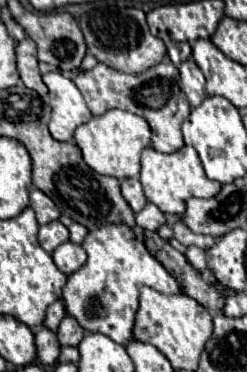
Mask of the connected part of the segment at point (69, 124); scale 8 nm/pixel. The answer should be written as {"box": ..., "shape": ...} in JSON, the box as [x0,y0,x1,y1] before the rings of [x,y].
{"box":[43,71,93,141],"shape":[[[59,71],[43,75],[43,83],[49,87],[49,99],[53,109],[49,121],[49,131],[53,139],[73,141],[73,131],[93,117],[81,91],[71,79],[63,77]]]}

